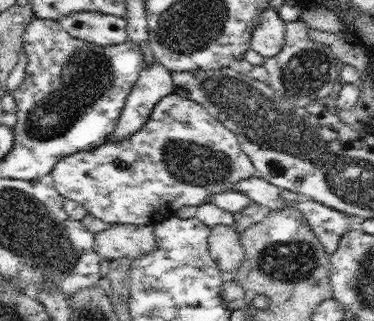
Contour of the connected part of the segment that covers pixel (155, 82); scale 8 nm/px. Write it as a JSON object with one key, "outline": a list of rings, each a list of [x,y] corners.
{"outline":[[[154,61],[150,67],[146,66],[139,75],[134,87],[132,87],[130,95],[127,97],[126,105],[122,109],[120,119],[118,120],[116,129],[109,135],[111,141],[122,141],[126,137],[130,137],[132,133],[140,131],[142,125],[150,119],[150,113],[154,109],[154,105],[166,97],[175,93],[174,81],[172,79],[170,70],[167,70],[162,64]]]}

